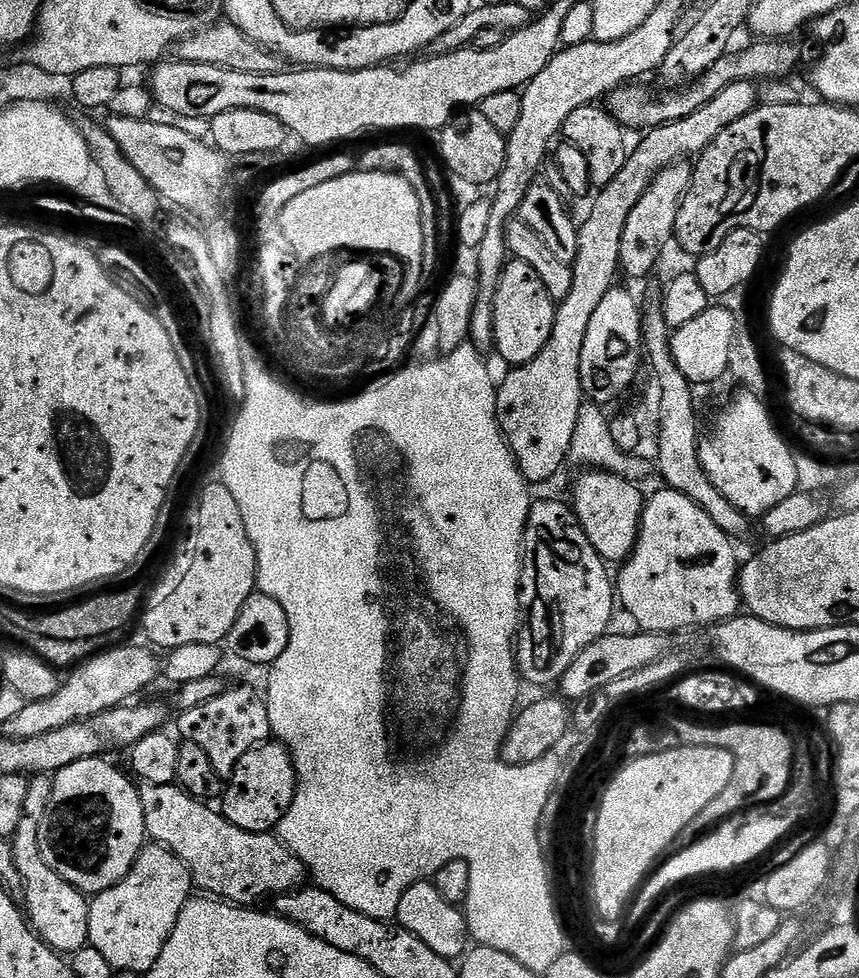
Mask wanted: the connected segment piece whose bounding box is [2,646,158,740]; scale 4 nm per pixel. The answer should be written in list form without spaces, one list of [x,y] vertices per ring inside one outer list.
[[[127,646],[109,648],[71,669],[69,676],[72,677],[68,681],[65,679],[52,697],[24,703],[22,710],[2,727],[3,739],[38,738],[38,734],[50,734],[71,724],[87,722],[93,716],[101,716],[111,708],[121,707],[133,698],[139,697],[136,695],[143,688],[150,687],[155,682],[156,676],[158,680],[157,653],[147,647],[144,648],[127,648]]]

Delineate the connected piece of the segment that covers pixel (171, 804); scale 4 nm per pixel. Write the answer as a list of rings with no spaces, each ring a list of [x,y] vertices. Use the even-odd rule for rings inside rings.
[[[145,784],[139,785],[142,814],[148,831],[147,839],[162,848],[168,848],[184,865],[192,876],[193,885],[200,888],[201,893],[212,898],[219,898],[237,906],[256,906],[259,900],[275,898],[283,892],[295,892],[306,880],[304,863],[289,852],[283,839],[272,832],[247,832],[234,826],[215,807],[192,799],[187,790],[174,784]]]

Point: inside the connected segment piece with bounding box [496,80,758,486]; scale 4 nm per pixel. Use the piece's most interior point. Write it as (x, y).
(537, 405)

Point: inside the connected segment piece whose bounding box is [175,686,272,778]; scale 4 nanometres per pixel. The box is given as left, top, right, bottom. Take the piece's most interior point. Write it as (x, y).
(227, 727)

